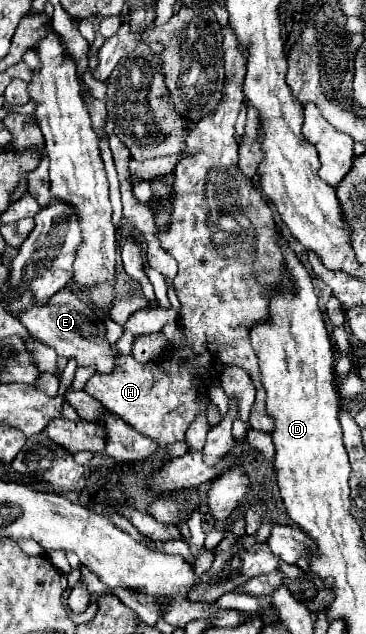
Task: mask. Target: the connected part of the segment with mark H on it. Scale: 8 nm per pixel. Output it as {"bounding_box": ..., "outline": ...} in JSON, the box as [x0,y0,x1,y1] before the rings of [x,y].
{"bounding_box":[85,27,291,447],"outline":[[[225,27],[221,33],[225,61],[223,99],[185,139],[193,155],[185,157],[175,169],[173,215],[167,231],[159,233],[161,247],[173,255],[179,265],[173,285],[181,303],[177,321],[183,343],[169,345],[159,359],[149,363],[139,363],[131,355],[119,355],[111,373],[95,373],[85,385],[85,391],[93,399],[111,413],[117,413],[139,433],[159,441],[161,447],[185,441],[185,433],[199,413],[207,415],[209,427],[221,423],[217,405],[201,403],[199,395],[207,391],[229,365],[243,367],[253,377],[257,389],[249,413],[249,427],[265,433],[275,429],[275,421],[267,417],[265,411],[265,389],[259,379],[249,331],[253,325],[267,323],[271,317],[263,289],[273,285],[277,291],[289,291],[291,277],[287,275],[285,257],[279,249],[281,235],[273,221],[273,213],[261,197],[261,191],[255,189],[251,179],[237,167],[237,143],[233,135],[245,99],[243,79],[247,55],[243,47],[239,47],[231,27]]]}

